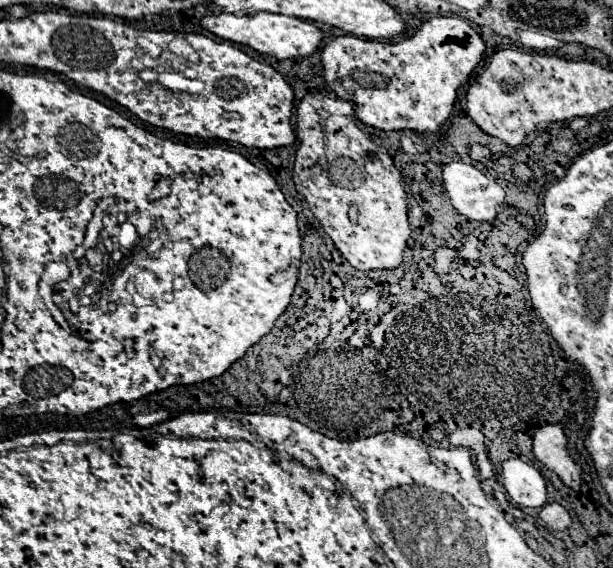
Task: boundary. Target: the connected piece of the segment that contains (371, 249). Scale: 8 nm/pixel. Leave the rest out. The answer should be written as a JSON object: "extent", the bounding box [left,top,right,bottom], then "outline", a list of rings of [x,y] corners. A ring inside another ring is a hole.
{"extent":[294,93,410,271],"outline":[[[320,93],[306,95],[296,111],[300,147],[294,161],[294,185],[304,195],[310,211],[320,221],[328,237],[334,241],[342,257],[360,271],[396,269],[402,263],[402,251],[410,237],[408,225],[408,195],[402,187],[402,175],[394,167],[392,157],[370,141],[354,123],[354,105],[344,99],[332,99]],[[356,205],[358,219],[350,221],[350,207]]]}

